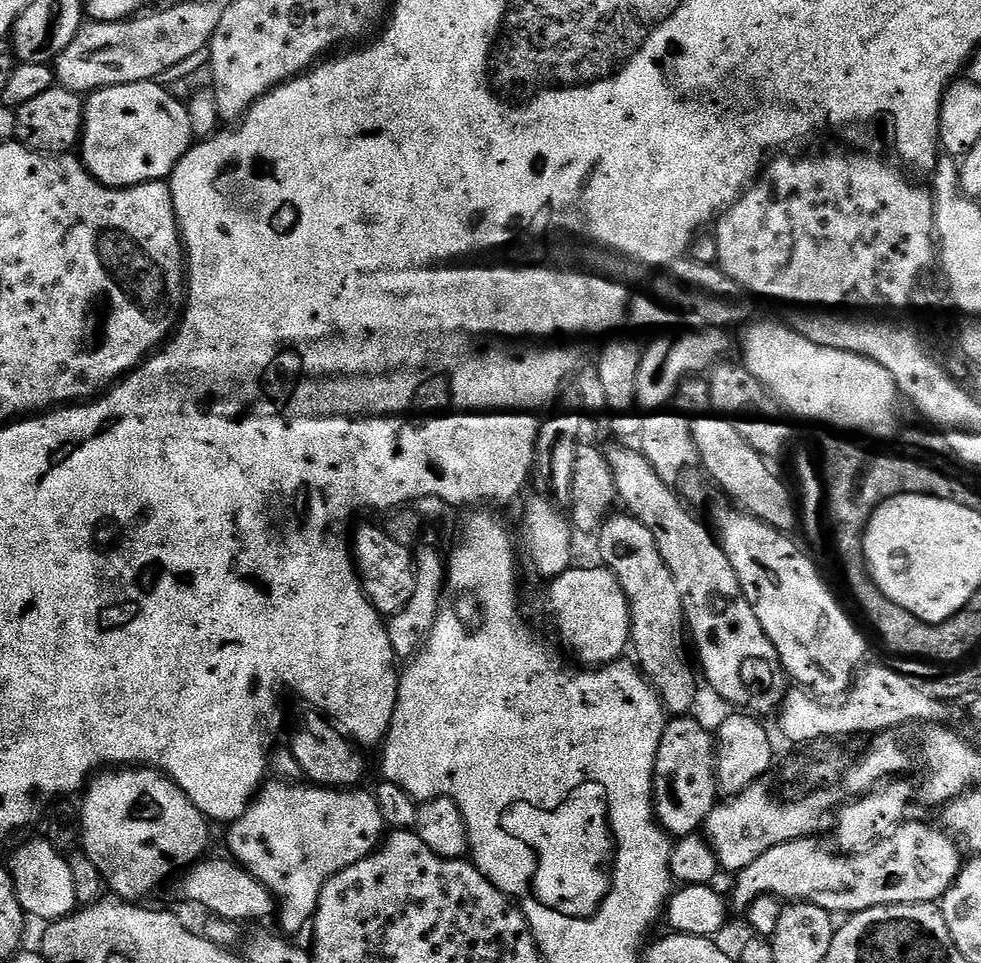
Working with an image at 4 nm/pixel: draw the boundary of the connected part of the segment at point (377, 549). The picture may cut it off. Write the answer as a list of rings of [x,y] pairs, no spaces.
[[[364,524],[350,536],[350,551],[356,565],[356,574],[364,585],[364,592],[372,601],[374,610],[385,618],[399,614],[410,602],[416,585],[416,561],[413,549],[402,546],[390,538],[383,527]]]

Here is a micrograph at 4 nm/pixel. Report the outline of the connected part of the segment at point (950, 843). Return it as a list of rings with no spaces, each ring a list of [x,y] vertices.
[[[905,822],[873,848],[851,854],[823,848],[816,838],[774,846],[774,850],[766,850],[762,858],[750,862],[746,870],[735,873],[731,907],[746,910],[759,896],[813,904],[833,914],[851,914],[891,904],[938,902],[955,882],[962,859],[957,841],[947,831],[937,828]]]

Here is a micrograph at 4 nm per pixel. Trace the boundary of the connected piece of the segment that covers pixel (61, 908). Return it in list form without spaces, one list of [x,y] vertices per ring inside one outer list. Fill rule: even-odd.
[[[46,838],[32,840],[29,844],[24,844],[20,848],[20,853],[13,858],[10,863],[11,876],[13,884],[16,887],[18,902],[21,908],[29,917],[37,916],[40,920],[60,920],[63,916],[68,916],[72,911],[78,908],[76,895],[74,894],[74,874],[70,874],[68,865],[68,856],[59,852]]]

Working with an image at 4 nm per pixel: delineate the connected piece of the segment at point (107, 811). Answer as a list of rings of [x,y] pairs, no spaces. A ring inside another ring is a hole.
[[[124,766],[119,770],[101,771],[87,785],[82,799],[84,805],[81,803],[78,808],[82,850],[104,875],[105,885],[111,891],[113,888],[122,899],[128,900],[124,902],[143,901],[140,899],[150,895],[159,884],[166,883],[181,870],[191,868],[207,853],[204,851],[208,848],[209,821],[172,779],[154,768]]]

